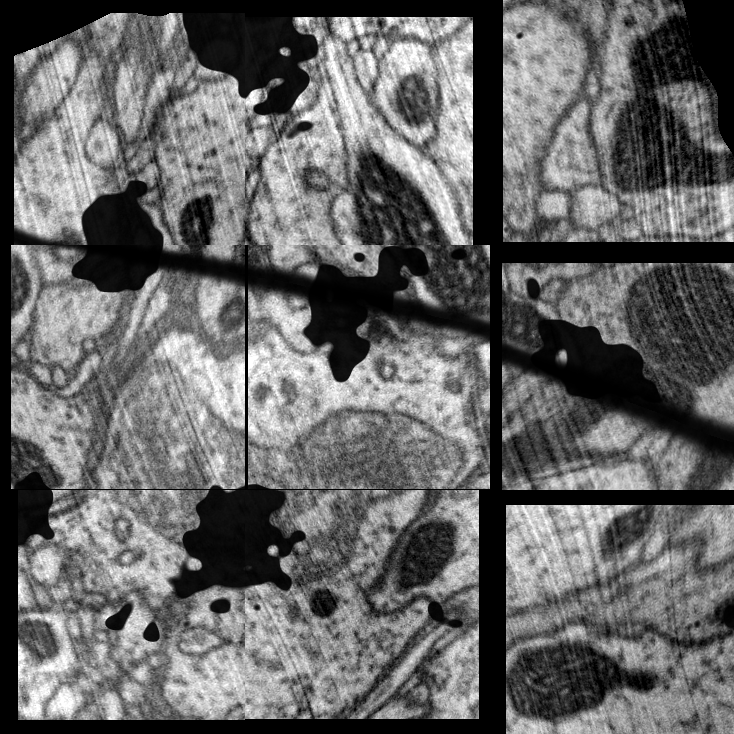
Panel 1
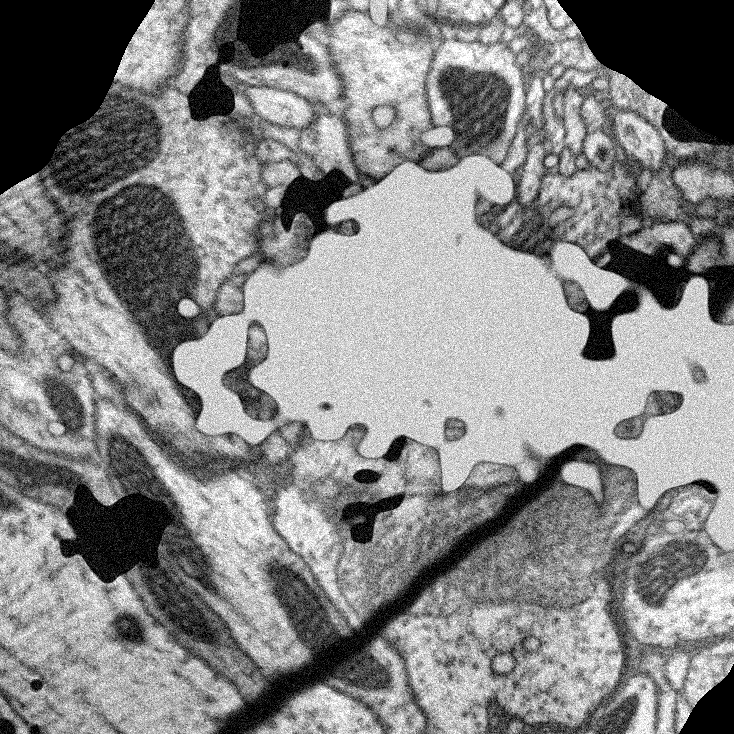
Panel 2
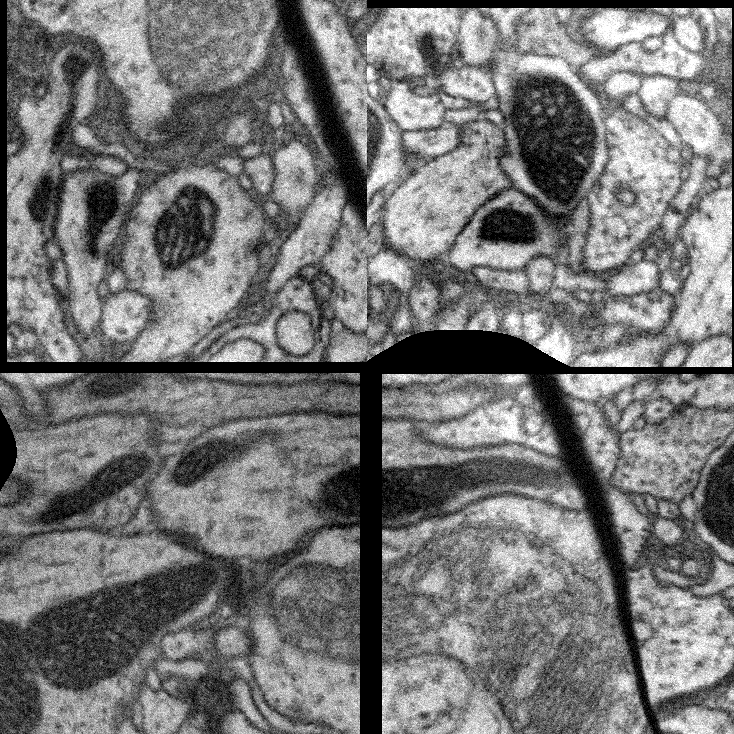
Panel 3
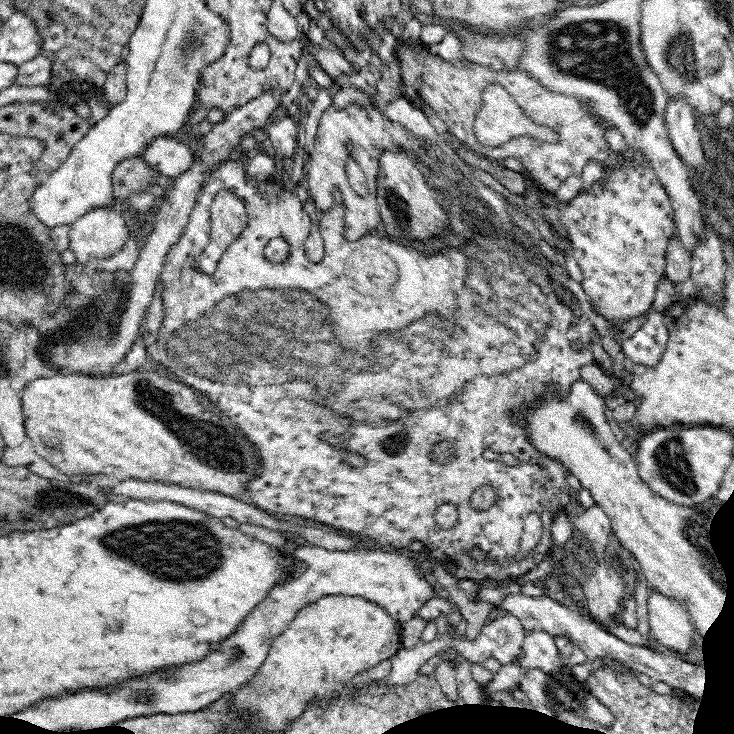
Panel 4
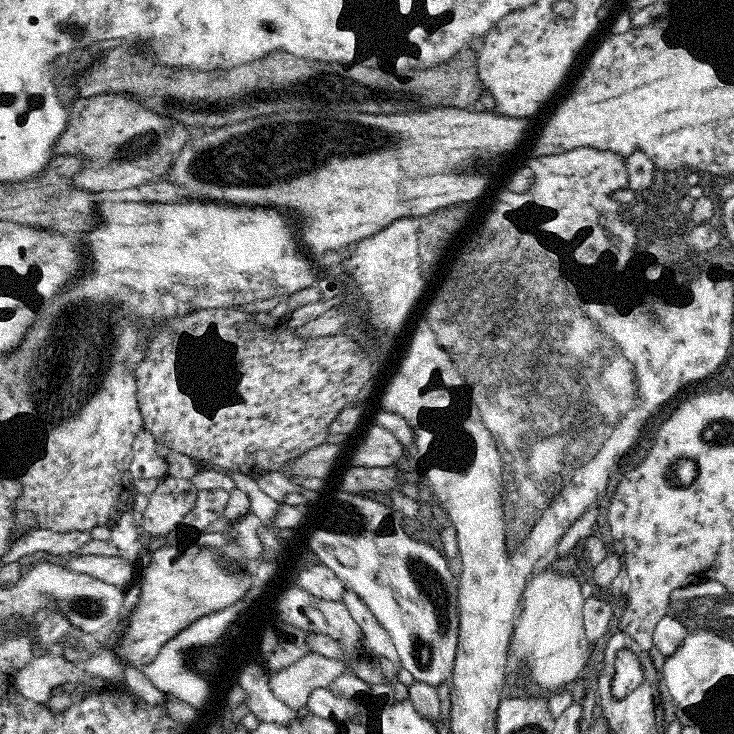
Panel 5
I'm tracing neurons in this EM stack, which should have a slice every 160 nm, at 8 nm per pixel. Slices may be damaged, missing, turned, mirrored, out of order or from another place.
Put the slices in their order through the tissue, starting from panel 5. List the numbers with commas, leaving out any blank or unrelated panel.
5, 2, 3, 1, 4

